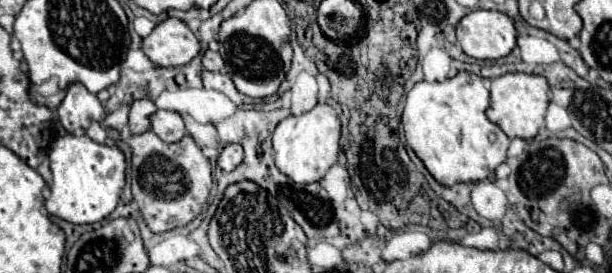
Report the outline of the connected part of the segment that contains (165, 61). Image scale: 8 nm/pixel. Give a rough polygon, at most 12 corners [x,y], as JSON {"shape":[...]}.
{"shape":[[169,18],[143,38],[155,66],[189,64],[201,44],[185,22]]}

